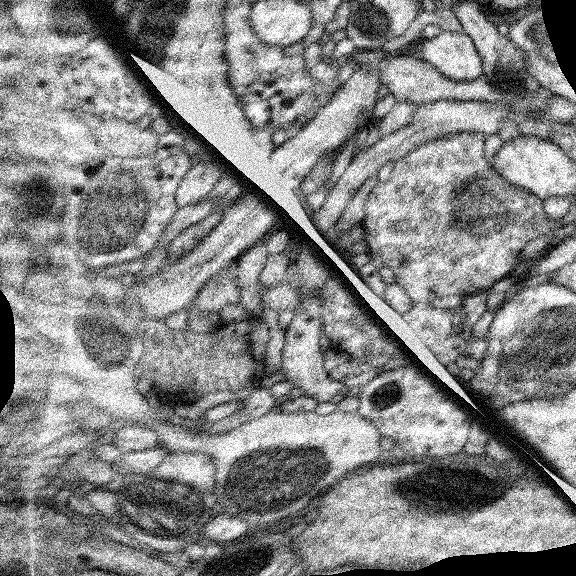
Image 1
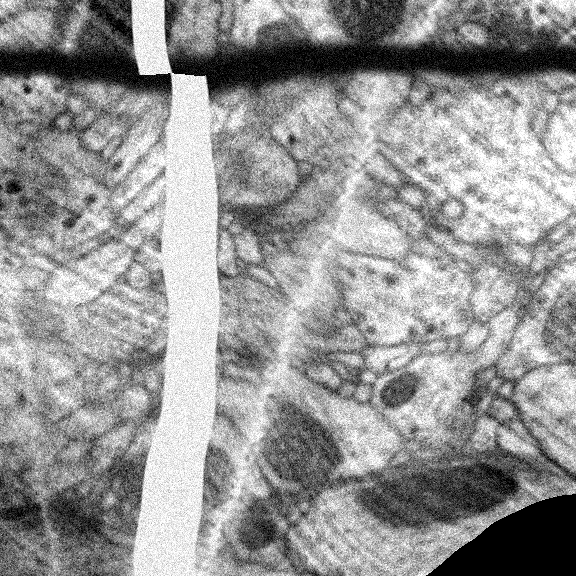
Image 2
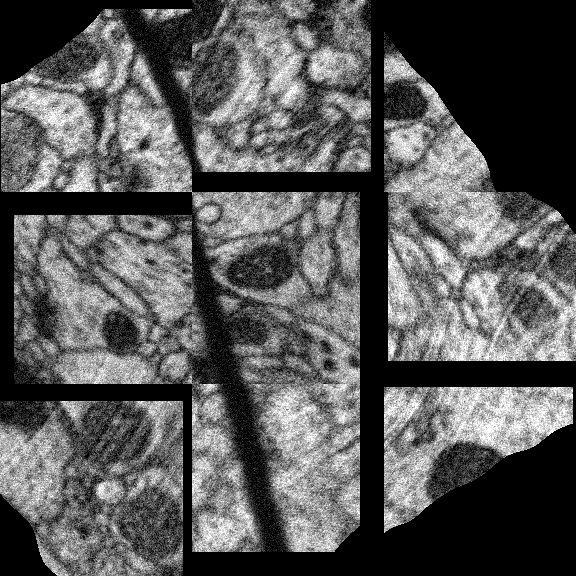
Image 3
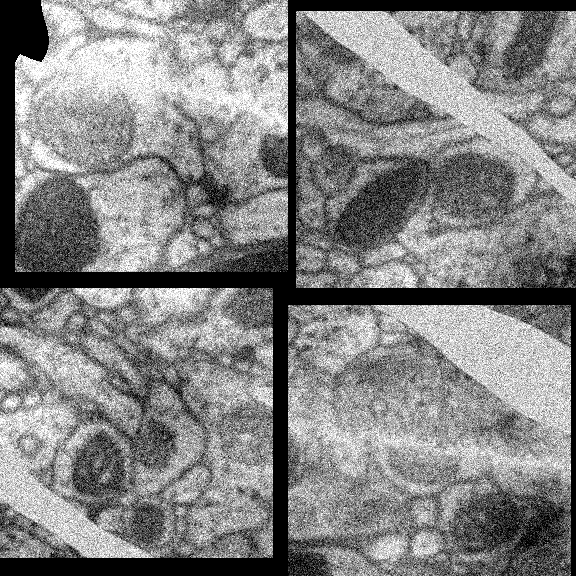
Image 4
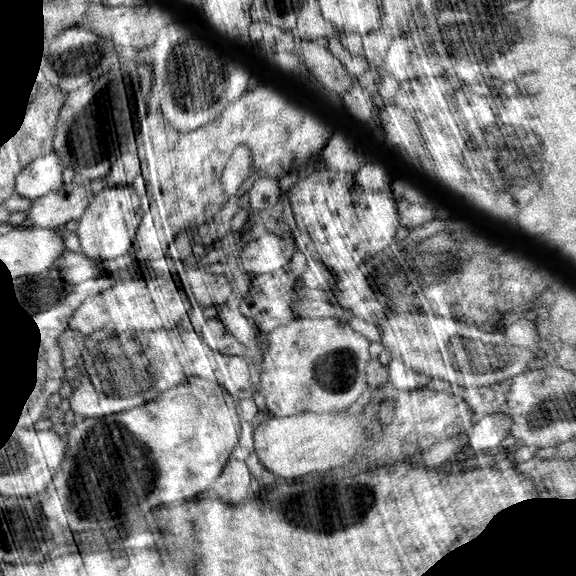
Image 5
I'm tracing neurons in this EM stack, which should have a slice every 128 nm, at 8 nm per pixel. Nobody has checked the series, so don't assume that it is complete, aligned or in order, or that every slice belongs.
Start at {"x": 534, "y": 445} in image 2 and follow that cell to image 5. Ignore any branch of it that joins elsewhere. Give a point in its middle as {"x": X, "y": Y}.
{"x": 232, "y": 484}

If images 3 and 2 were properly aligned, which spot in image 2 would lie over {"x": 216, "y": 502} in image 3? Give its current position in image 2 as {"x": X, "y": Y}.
{"x": 65, "y": 454}

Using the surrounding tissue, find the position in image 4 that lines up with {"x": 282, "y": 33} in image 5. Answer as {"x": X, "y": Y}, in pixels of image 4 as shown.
{"x": 37, "y": 312}

